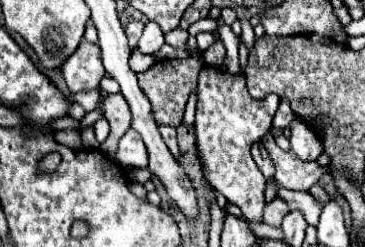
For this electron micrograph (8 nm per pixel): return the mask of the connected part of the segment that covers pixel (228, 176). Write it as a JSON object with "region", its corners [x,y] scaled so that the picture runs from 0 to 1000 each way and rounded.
{"region":[[[562,263],[545,304],[540,441],[534,441],[529,506],[534,506],[534,587],[540,587],[545,652],[556,676],[556,709],[573,733],[573,749],[584,765],[605,773],[622,814],[644,822],[666,854],[666,879],[688,903],[715,903],[715,870],[721,870],[721,838],[726,838],[721,773],[726,773],[726,741],[732,741],[732,725],[721,717],[721,700],[710,692],[710,676],[699,668],[693,636],[688,636],[688,587],[715,571],[715,555],[726,538],[737,538],[759,433],[764,433],[759,385],[732,385],[726,401],[693,401],[677,368],[666,304],[633,304],[611,279],[573,271],[573,263]]]}

